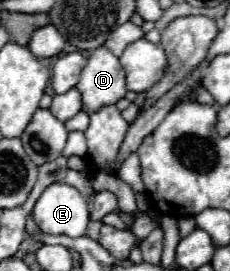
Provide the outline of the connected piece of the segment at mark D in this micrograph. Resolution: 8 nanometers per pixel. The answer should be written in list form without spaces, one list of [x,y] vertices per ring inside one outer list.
[[[104,45],[94,49],[86,67],[80,73],[76,89],[82,93],[82,109],[86,113],[118,103],[118,99],[122,99],[128,91],[120,59]]]

